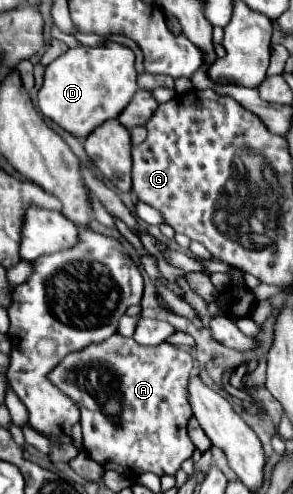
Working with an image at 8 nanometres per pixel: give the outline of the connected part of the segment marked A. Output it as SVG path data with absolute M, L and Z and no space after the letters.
M116 332L106 342L96 342L92 346L86 346L84 350L64 356L54 366L54 370L50 370L48 380L60 392L72 398L74 404L78 404L82 416L80 424L84 448L92 460L130 478L136 478L144 472L174 476L182 468L182 462L188 460L194 452L194 446L186 434L186 424L192 418L192 410L186 398L186 384L192 372L194 362L190 354L186 354L182 348L172 344L140 346L138 342L134 342L134 338L126 338Z

